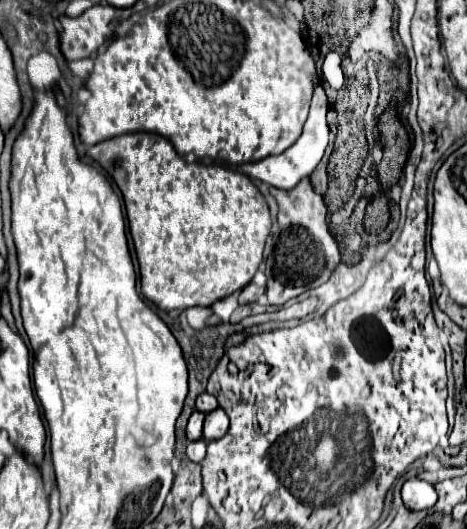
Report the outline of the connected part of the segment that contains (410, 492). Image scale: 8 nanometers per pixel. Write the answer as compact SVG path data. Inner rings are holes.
M412 478L412 480L406 480L406 484L402 486L402 500L408 510L418 512L418 510L432 508L438 502L438 494L430 482Z

